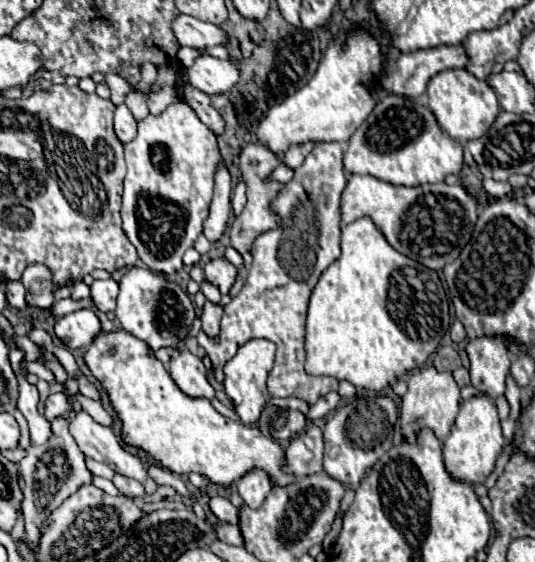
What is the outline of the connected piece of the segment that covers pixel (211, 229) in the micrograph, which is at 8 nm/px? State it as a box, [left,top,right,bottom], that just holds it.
[205,159,231,241]

